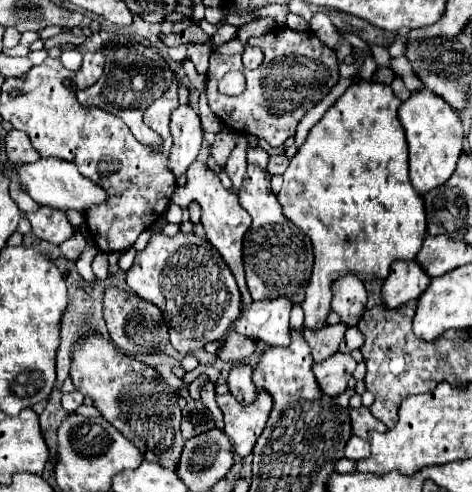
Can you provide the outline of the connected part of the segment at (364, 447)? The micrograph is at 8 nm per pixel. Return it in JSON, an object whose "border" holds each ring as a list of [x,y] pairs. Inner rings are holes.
{"border":[[[358,436],[350,438],[350,442],[346,444],[346,458],[358,462],[358,460],[364,460],[370,456],[370,444]]]}

